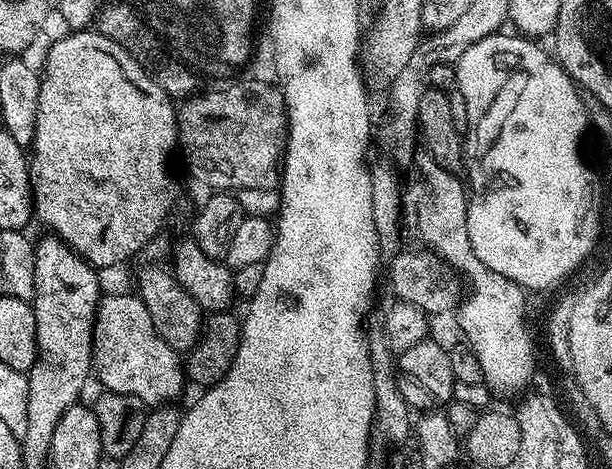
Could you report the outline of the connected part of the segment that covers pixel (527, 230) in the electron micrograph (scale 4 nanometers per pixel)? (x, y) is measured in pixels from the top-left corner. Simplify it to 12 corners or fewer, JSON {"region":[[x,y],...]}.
{"region":[[499,32],[456,63],[472,252],[545,284],[592,237],[573,78]]}

